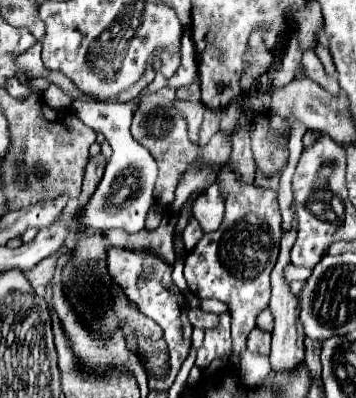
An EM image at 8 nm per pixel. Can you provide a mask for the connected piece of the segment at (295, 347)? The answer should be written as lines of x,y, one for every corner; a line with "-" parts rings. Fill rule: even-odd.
295,221
291,227
291,233
283,235
281,239
281,253
279,253
279,261
273,267
273,275
271,275
271,301
269,301
269,309
275,317
275,329
273,329
273,343
271,343
271,367
275,373
279,371
291,371
297,369
299,365
305,363
305,333
301,331
301,321
297,315
297,297
289,291
289,285
283,281
283,267
289,263
289,249
293,247
293,239
295,239

